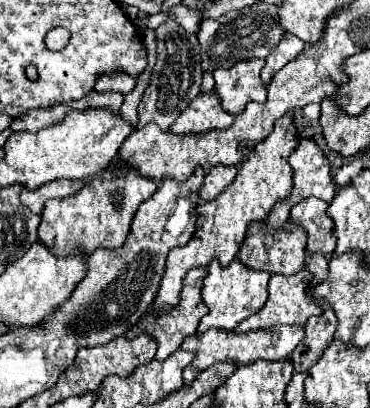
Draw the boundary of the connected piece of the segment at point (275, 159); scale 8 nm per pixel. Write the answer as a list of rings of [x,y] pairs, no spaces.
[[[292,113],[284,115],[274,123],[274,131],[260,141],[252,153],[244,157],[244,163],[238,167],[236,179],[210,203],[200,203],[196,211],[200,213],[196,221],[196,237],[192,237],[184,247],[176,247],[168,253],[166,259],[166,271],[160,281],[156,299],[152,301],[152,313],[146,313],[144,317],[152,315],[164,315],[180,301],[182,291],[182,279],[190,269],[196,267],[208,267],[212,259],[218,259],[222,267],[228,267],[232,259],[238,255],[238,249],[248,233],[248,227],[256,221],[264,221],[272,207],[278,201],[288,199],[292,191],[292,169],[288,165],[288,155],[298,145],[296,129],[292,125]]]

